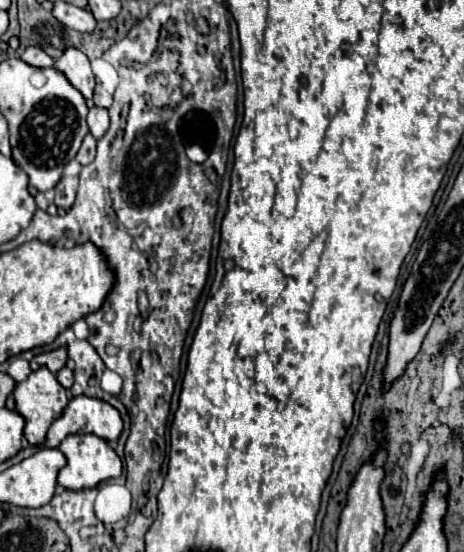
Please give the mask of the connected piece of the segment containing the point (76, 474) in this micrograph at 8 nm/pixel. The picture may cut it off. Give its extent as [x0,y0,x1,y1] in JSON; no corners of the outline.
[58,435,122,489]

